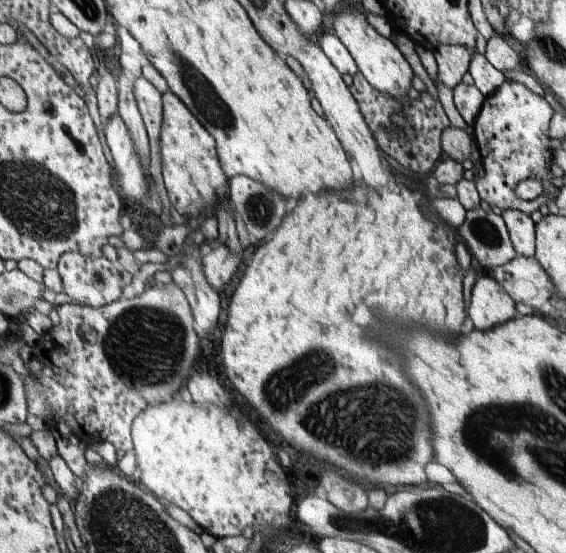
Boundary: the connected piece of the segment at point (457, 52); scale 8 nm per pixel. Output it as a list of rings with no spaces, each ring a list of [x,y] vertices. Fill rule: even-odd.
[[[440,45],[433,49],[437,62],[437,76],[442,84],[453,89],[462,82],[462,76],[468,72],[471,54],[468,48],[456,45]]]

